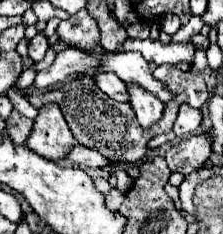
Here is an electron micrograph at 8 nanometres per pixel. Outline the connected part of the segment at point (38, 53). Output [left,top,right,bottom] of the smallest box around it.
[28,33,48,61]

